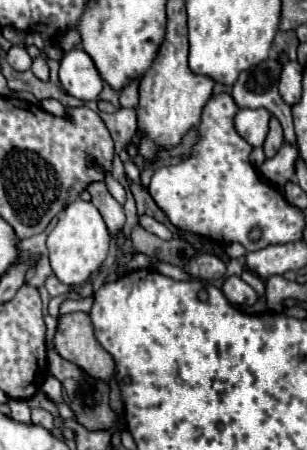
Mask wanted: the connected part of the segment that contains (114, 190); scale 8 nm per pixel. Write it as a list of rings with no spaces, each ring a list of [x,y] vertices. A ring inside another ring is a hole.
[[[105,173],[105,185],[107,185],[109,193],[123,205],[123,203],[125,203],[125,189],[123,189],[121,183],[117,183],[117,181],[111,177],[111,173]]]

